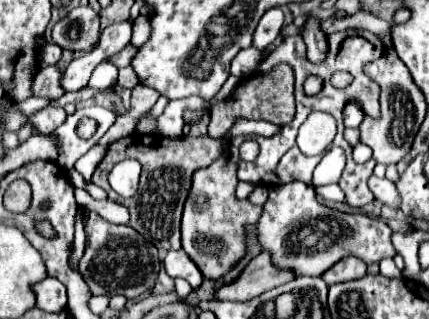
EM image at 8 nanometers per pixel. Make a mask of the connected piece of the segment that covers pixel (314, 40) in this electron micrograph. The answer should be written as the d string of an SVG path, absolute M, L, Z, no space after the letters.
M310 16L310 20L308 20L306 26L304 26L304 32L302 32L302 38L304 38L304 42L306 42L306 54L308 54L308 60L310 60L312 64L324 62L326 52L328 52L328 40L326 40L326 36L320 32L318 24L320 24L320 18Z

